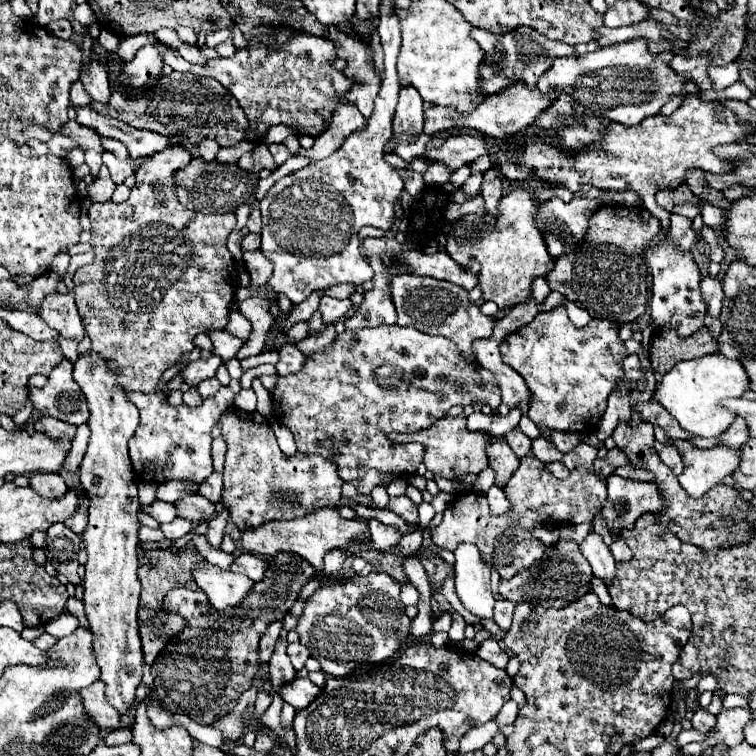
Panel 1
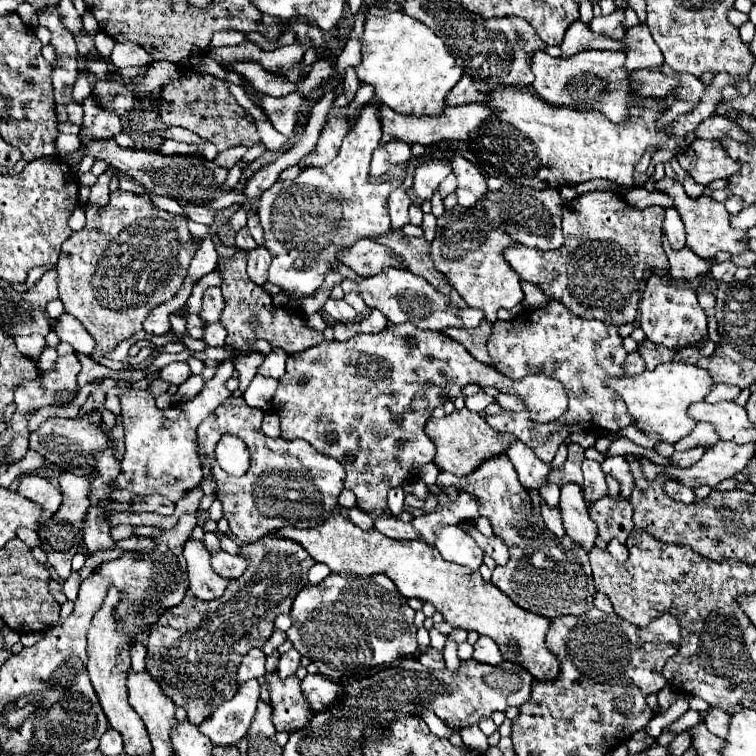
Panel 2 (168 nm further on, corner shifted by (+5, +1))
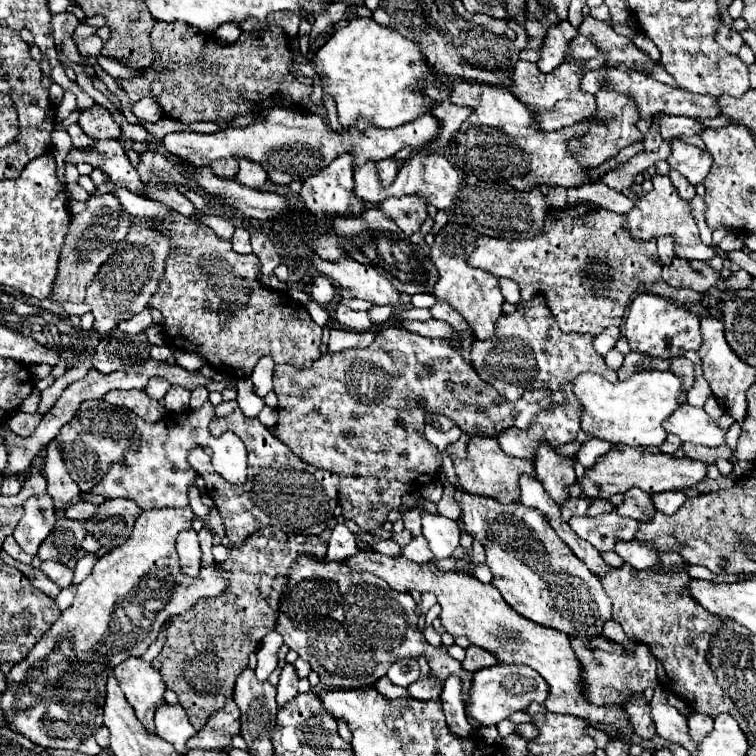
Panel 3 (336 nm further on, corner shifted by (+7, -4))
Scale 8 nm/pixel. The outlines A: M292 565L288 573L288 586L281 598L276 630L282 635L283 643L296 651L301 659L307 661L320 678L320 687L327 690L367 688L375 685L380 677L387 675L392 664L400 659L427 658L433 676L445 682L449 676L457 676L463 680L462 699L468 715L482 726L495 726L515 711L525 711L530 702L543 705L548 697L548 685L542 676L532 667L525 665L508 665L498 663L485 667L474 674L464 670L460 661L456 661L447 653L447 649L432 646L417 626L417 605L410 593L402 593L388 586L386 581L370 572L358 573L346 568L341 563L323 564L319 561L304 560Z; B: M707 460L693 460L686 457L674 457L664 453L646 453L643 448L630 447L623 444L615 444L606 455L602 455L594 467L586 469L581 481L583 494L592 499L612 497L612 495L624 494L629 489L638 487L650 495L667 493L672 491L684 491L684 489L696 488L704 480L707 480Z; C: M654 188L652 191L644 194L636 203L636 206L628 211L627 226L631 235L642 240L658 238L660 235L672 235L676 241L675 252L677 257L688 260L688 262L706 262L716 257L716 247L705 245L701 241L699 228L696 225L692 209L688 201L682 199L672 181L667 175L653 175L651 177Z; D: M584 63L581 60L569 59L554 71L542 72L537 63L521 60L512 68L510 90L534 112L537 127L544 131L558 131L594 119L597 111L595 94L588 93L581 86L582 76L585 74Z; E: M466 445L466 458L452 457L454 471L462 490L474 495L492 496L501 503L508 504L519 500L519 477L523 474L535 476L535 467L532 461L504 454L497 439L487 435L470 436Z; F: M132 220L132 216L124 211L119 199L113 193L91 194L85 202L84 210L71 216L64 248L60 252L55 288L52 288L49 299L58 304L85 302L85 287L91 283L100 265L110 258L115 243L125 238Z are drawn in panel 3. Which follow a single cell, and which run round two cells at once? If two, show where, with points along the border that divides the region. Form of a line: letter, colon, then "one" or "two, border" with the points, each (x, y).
A: two, border (473, 674), (468, 690), (468, 698), (465, 703)
B: one
C: one
D: one
E: one
F: one

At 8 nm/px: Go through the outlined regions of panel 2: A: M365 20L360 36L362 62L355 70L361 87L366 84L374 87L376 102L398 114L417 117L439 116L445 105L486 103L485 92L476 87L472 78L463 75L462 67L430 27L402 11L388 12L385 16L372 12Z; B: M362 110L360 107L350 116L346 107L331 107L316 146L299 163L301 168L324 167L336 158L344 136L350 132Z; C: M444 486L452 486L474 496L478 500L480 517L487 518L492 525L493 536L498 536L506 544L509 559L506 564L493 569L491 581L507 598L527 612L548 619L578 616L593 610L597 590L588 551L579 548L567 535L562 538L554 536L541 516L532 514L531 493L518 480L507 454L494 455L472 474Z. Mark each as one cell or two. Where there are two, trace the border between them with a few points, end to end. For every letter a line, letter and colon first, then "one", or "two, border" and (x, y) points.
A: two, border (462, 74), (444, 99), (446, 104)
B: one
C: one

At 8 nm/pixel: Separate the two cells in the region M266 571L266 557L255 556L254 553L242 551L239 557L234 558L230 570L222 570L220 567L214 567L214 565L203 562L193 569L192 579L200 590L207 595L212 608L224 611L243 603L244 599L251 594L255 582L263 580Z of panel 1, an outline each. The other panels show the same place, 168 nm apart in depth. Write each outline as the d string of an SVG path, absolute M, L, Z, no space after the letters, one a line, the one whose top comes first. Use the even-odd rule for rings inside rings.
M242 551L239 557L234 558L230 571L247 575L249 579L258 582L263 580L267 571L266 557L255 556L254 553Z
M207 562L195 566L192 579L208 598L212 608L224 611L243 603L251 594L256 581L249 579L247 575L222 570Z

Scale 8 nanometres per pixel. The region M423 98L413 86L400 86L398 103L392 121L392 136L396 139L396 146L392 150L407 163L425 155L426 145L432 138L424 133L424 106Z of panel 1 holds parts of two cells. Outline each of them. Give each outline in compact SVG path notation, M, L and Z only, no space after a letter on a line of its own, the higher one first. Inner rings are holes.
M400 86L398 103L392 121L396 144L413 144L424 132L423 98L413 86Z
M424 132L417 137L417 141L413 144L396 144L395 148L392 150L407 163L415 158L425 155L426 145L432 137L425 134Z

